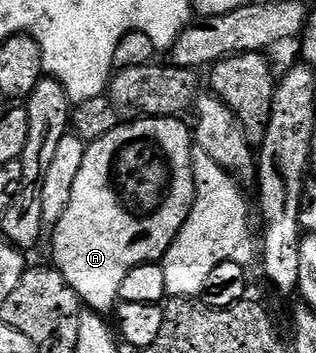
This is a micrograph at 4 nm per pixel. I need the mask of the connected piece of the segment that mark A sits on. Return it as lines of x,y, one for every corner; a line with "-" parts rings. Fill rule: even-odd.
149,116
143,120
134,120
131,122
121,123
119,128
110,130
106,138
98,138
93,144
87,145
82,158
82,170
78,170
78,178
74,178
74,190
70,194
70,206
66,206
66,214
56,225
52,236
52,260
56,271
60,272
66,282
80,295
81,301
91,311
101,314
108,314
115,309
120,300
120,291
122,290
122,278
134,270
134,266
139,264
154,264
163,261
166,250
174,242
174,238
182,230
186,218
190,214
193,202
196,201
196,183
194,182
194,136
183,124
183,119
169,118
166,116

